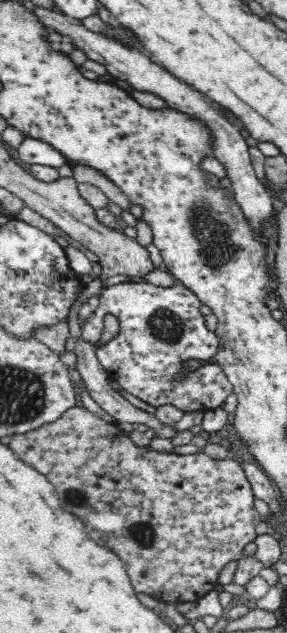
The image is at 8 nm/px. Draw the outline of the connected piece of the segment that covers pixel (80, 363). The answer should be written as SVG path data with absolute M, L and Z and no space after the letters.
M80 339L76 342L74 349L77 354L76 370L80 372L82 380L84 380L86 390L90 396L97 402L105 412L109 413L112 418L116 418L120 422L137 422L139 424L147 425L147 428L151 428L154 432L154 438L169 439L170 441L175 440L178 433L181 430L177 430L174 426L163 423L155 413L149 413L143 409L135 407L131 402L126 400L124 397L121 398L119 393L107 382L109 377L106 373L105 368L99 362L99 359L95 356L95 349L93 345L89 344L84 339Z

